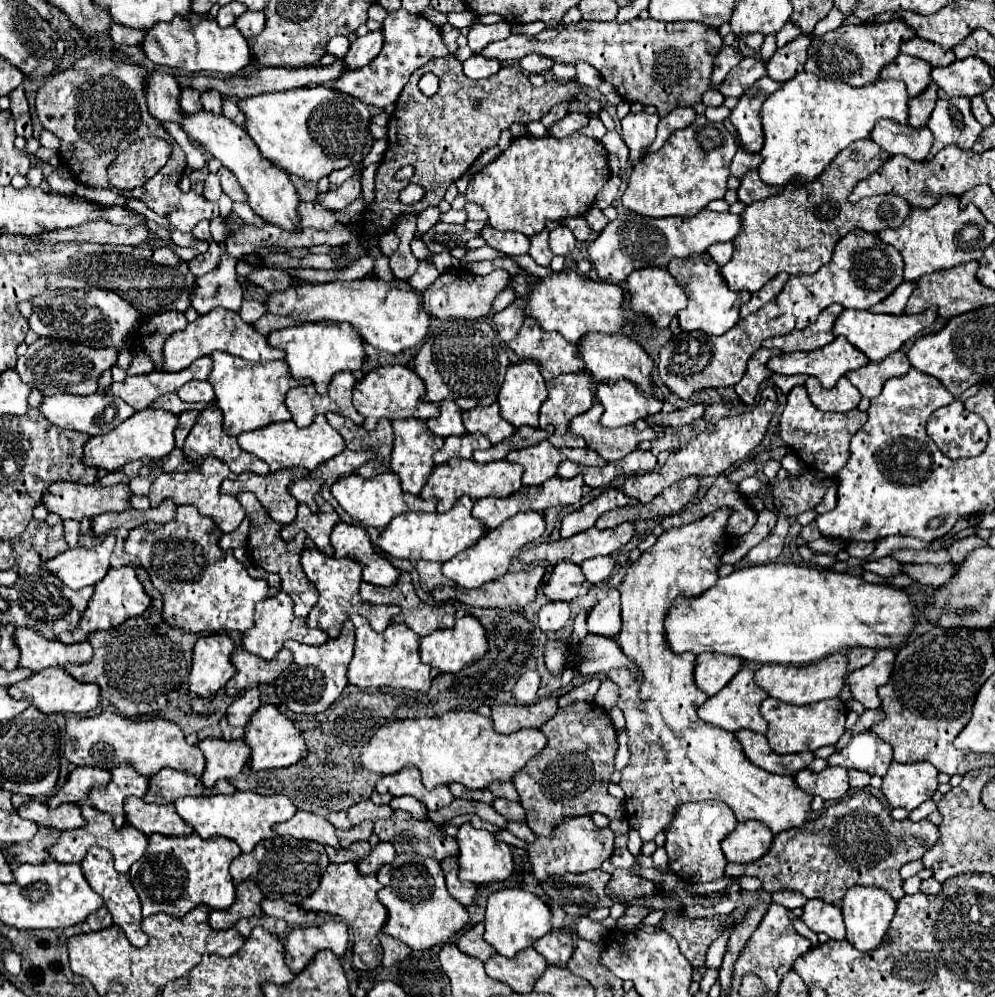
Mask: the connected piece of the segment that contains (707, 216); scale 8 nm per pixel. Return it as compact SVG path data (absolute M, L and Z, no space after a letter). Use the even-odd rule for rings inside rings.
M701 210L691 218L647 218L639 214L617 216L591 242L589 258L603 282L623 282L635 268L659 266L665 268L671 258L687 258L705 252L709 244L729 242L741 232L741 216L731 212ZM635 222L635 224L633 224Z

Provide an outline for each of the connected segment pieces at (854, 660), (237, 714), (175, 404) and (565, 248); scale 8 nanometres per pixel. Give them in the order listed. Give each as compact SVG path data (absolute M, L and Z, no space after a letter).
M851 648L847 652L847 660L849 660L847 670L849 672L857 670L857 668L861 668L861 666L865 666L865 664L871 662L871 650L869 648Z
M249 688L245 690L229 708L227 708L227 720L231 726L241 726L245 728L253 716L253 712L257 712L257 708L261 706L261 698L259 698L259 690L257 688Z
M165 394L165 396L161 396L161 398L153 404L153 408L161 408L161 410L167 410L167 412L173 412L173 414L181 414L181 412L185 412L185 410L202 411L208 407L218 408L215 400L209 403L187 404L181 402L181 398L179 398L177 394Z
M557 226L555 230L551 230L551 238L549 238L549 246L553 254L569 254L573 252L577 240L573 236L573 232L569 232L565 226Z

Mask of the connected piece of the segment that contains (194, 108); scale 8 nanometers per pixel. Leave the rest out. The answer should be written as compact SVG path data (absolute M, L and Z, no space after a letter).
M181 90L181 108L185 114L197 114L203 110L197 90Z

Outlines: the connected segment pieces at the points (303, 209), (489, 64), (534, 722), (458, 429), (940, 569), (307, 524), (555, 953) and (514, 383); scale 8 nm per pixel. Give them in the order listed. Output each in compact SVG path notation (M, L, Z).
M301 202L299 204L301 214L301 226L303 228L317 228L317 230L329 230L335 226L335 218L329 210L325 210L319 202Z
M473 54L469 60L463 62L465 74L473 80L497 74L499 68L501 68L501 62L497 58L487 58L487 56L481 56L481 54Z
M545 698L531 706L521 704L493 704L491 706L495 730L501 734L513 734L521 728L541 728L557 712L557 698Z
M441 402L441 414L437 418L427 420L427 426L435 436L441 436L441 438L467 434L461 420L461 408L453 402Z
M949 562L949 564L941 564L941 566L933 566L933 564L923 564L923 566L915 566L915 564L905 564L903 572L909 574L915 582L919 584L931 584L931 586L943 586L945 582L949 582L953 578L953 574L959 572L959 566Z
M317 494L317 502L319 502L319 514L311 514L311 510L307 506L299 506L297 522L285 526L281 530L281 538L285 538L285 542L291 542L293 534L297 530L305 530L309 534L309 538L315 542L315 546L325 556L333 556L335 550L329 544L329 534L331 534L333 526L339 522L339 516L333 510L333 506L329 502L325 502L319 494Z
M563 928L559 932L549 932L541 942L533 944L533 948L545 956L549 966L567 966L567 960L573 954L573 940L571 940L571 930Z
M533 360L511 364L497 400L501 416L515 428L539 428L539 408L547 400L547 388L537 364Z

